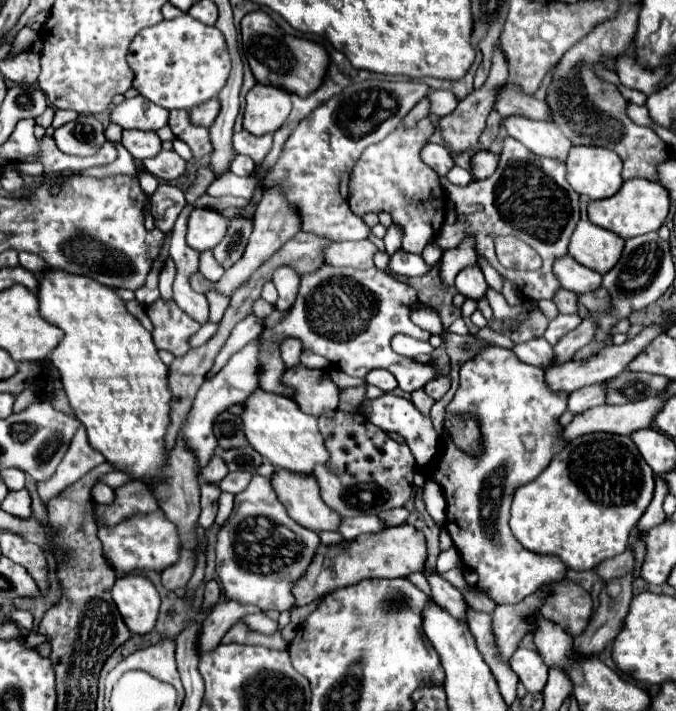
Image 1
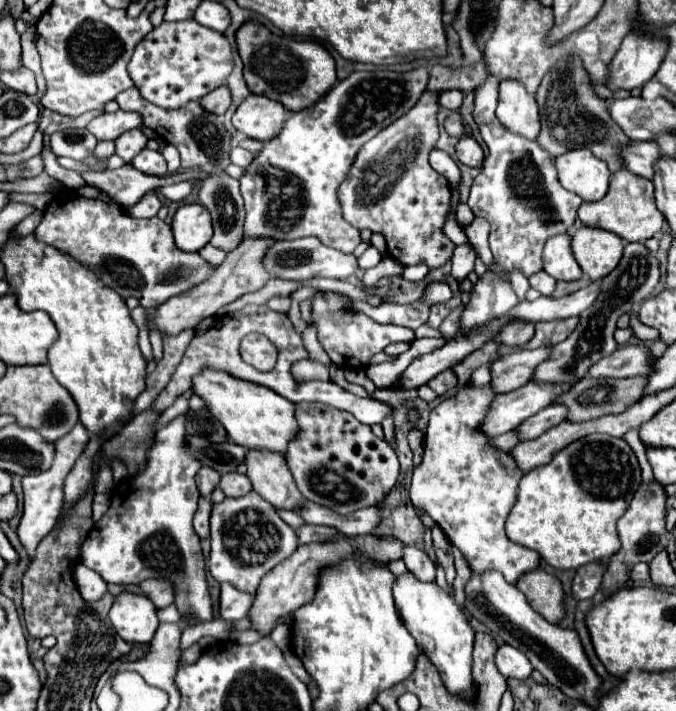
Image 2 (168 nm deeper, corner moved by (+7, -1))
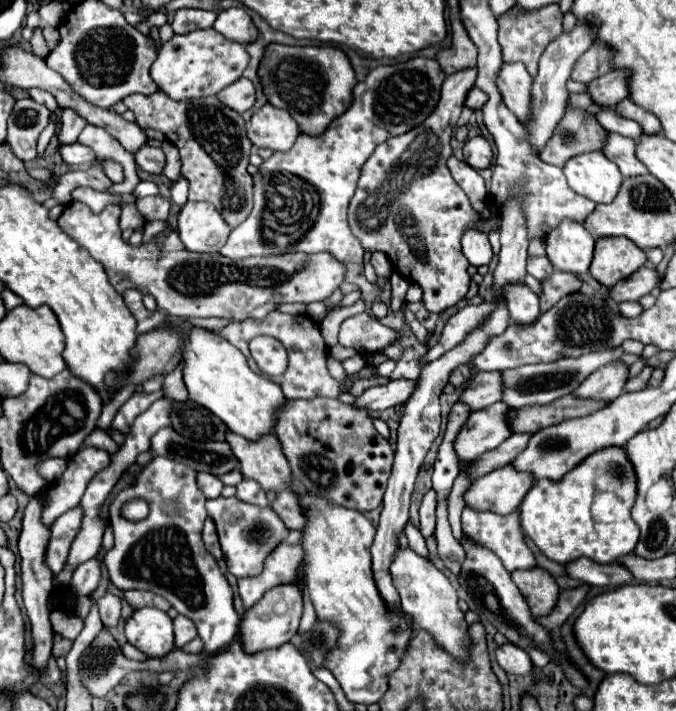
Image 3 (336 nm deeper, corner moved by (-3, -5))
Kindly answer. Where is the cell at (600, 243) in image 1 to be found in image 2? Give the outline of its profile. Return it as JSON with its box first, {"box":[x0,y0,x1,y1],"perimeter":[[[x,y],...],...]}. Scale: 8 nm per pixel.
{"box":[572,226,624,280],"perimeter":[[[582,226],[572,236],[572,250],[582,272],[588,274],[590,280],[600,280],[618,266],[624,242],[606,230]]]}

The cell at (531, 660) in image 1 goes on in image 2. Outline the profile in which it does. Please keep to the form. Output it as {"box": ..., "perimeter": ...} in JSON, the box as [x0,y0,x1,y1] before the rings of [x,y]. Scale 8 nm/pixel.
{"box":[496,644,532,680],"perimeter":[[[504,644],[496,652],[496,666],[504,678],[518,678],[524,680],[532,674],[530,660],[516,648]]]}

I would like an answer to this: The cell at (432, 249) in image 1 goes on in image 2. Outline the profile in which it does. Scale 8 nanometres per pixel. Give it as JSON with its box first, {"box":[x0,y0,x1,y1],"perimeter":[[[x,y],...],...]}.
{"box":[400,266,428,282],"perimeter":[[[408,266],[408,268],[402,270],[400,276],[402,276],[404,280],[408,280],[408,282],[420,282],[422,278],[426,278],[426,274],[428,274],[426,266]]]}

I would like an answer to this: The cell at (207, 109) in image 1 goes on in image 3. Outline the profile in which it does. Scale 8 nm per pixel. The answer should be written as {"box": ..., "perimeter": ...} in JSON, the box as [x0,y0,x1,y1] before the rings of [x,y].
{"box":[216,78,254,114],"perimeter":[[[240,78],[222,92],[218,92],[216,98],[220,98],[224,106],[230,106],[238,114],[242,114],[254,106],[254,84],[248,78]]]}

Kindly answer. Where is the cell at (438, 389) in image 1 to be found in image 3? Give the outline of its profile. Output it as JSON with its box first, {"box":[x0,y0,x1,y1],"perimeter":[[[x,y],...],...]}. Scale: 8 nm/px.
{"box":[450,366,470,388],"perimeter":[[[460,366],[450,374],[450,384],[454,388],[460,388],[462,384],[466,384],[470,380],[470,366]]]}

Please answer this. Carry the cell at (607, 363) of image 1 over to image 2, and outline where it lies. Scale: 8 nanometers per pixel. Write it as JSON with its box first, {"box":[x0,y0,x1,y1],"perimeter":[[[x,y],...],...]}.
{"box":[478,382,570,436],"perimeter":[[[528,382],[518,390],[498,394],[490,402],[478,430],[486,436],[498,436],[498,434],[510,432],[514,430],[514,426],[518,426],[518,422],[526,420],[530,414],[536,414],[538,410],[550,406],[550,402],[558,394],[566,392],[568,388],[570,386],[550,386],[550,384]]]}

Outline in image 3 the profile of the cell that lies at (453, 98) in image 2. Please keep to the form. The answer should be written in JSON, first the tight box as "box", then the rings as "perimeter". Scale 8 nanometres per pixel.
{"box":[464,88,486,110],"perimeter":[[[472,88],[472,90],[468,92],[468,96],[466,96],[464,106],[468,106],[468,108],[476,110],[476,108],[482,108],[482,104],[484,104],[484,102],[486,102],[486,94],[484,94],[482,90],[478,90],[478,88]]]}

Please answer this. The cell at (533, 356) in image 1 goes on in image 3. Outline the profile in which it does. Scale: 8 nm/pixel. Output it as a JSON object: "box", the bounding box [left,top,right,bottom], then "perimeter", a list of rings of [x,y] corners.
{"box":[504,286,540,326],"perimeter":[[[512,286],[504,294],[512,322],[520,326],[528,326],[528,322],[536,322],[540,318],[540,300],[528,286]]]}

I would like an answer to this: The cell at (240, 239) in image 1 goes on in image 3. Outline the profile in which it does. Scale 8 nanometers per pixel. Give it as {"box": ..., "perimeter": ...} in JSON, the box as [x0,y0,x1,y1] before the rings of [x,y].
{"box":[124,92,252,228],"perimeter":[[[162,92],[150,96],[132,94],[124,98],[124,104],[134,112],[140,128],[160,130],[166,140],[178,146],[182,174],[190,182],[188,200],[214,204],[230,228],[236,228],[248,218],[252,212],[252,176],[246,166],[252,142],[246,136],[246,124],[238,112],[224,106],[216,96],[174,102]]]}

